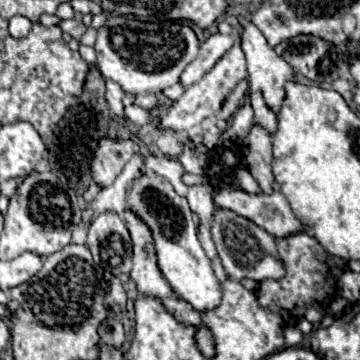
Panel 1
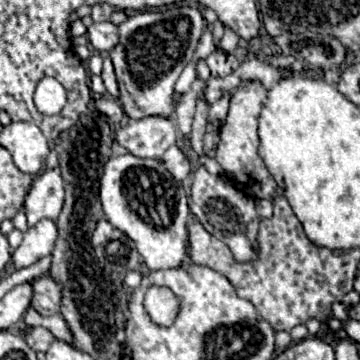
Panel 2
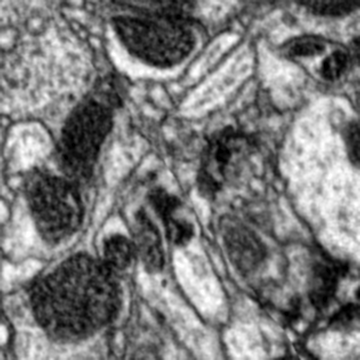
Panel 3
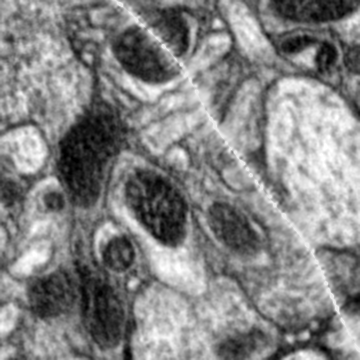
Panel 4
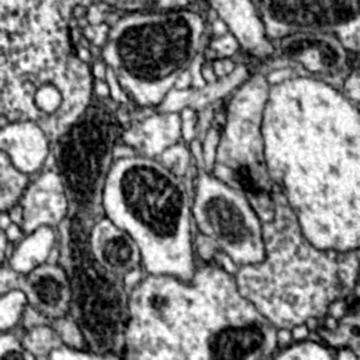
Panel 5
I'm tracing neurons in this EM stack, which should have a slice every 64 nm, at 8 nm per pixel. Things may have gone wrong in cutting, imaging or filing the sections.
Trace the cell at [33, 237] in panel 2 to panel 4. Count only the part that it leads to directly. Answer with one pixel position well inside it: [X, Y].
[38, 255]

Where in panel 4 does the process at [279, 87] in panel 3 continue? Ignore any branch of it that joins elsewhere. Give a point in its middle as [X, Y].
[252, 41]

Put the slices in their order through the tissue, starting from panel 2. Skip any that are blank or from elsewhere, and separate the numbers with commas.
2, 5, 4, 1, 3

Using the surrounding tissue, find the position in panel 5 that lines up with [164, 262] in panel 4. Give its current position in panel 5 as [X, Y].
[161, 259]

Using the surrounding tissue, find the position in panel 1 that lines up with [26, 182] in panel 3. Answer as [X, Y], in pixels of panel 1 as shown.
[17, 185]

